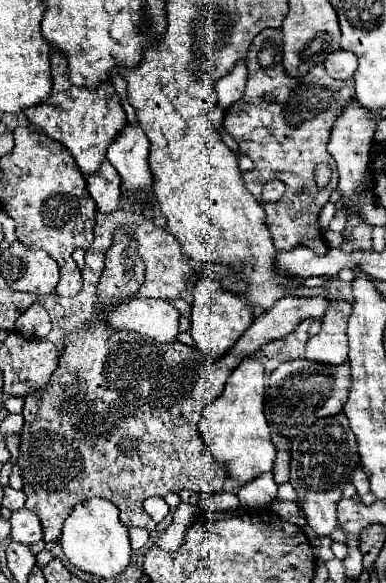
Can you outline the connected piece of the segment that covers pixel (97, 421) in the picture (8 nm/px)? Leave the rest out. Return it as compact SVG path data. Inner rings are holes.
M119 228L113 236L113 246L105 256L105 270L97 284L97 316L89 328L73 332L63 344L57 368L49 382L25 400L25 426L21 440L19 468L23 476L23 492L27 496L25 508L35 512L43 524L45 542L57 542L61 536L61 526L69 516L71 508L87 498L107 498L119 508L119 520L127 528L147 528L155 530L155 520L143 510L143 500L149 496L167 496L169 492L179 492L181 488L193 490L197 494L217 494L225 482L225 464L217 464L205 448L205 440L197 432L203 408L215 400L229 374L241 364L243 358L251 356L259 346L269 340L283 338L293 332L293 328L305 318L321 318L327 310L327 300L323 296L315 298L291 298L285 296L277 300L269 312L255 316L253 324L243 332L243 336L215 362L203 364L197 346L185 346L181 342L161 344L129 330L107 328L107 314L117 304L129 300L141 288L145 280L145 262L137 254L137 240Z

